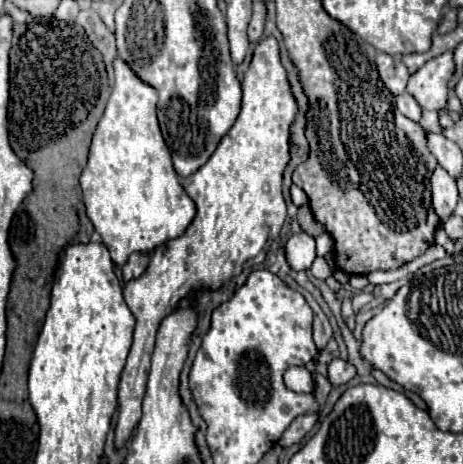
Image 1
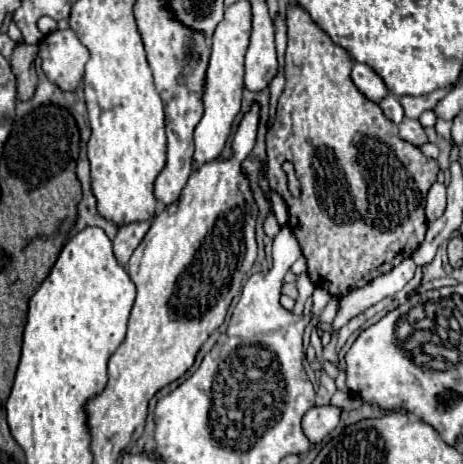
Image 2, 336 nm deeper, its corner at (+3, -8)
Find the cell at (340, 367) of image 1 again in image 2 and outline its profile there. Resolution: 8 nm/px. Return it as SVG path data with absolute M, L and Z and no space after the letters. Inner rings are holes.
M315 406L303 416L303 432L311 444L319 444L337 424L341 410L335 406Z

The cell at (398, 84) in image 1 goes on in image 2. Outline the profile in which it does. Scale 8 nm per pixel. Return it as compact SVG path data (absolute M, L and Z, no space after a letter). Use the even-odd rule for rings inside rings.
M355 62L353 70L351 70L351 80L373 102L381 102L383 96L387 94L387 86L383 84L383 80L367 64Z

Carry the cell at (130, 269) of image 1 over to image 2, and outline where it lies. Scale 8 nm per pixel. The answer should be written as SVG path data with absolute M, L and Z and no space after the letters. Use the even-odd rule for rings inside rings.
M153 218L151 220L143 220L143 222L135 222L135 224L119 226L117 236L113 238L113 252L115 252L115 258L117 258L117 262L121 266L127 266L133 250L139 246L143 236L147 234L151 222L153 222Z

